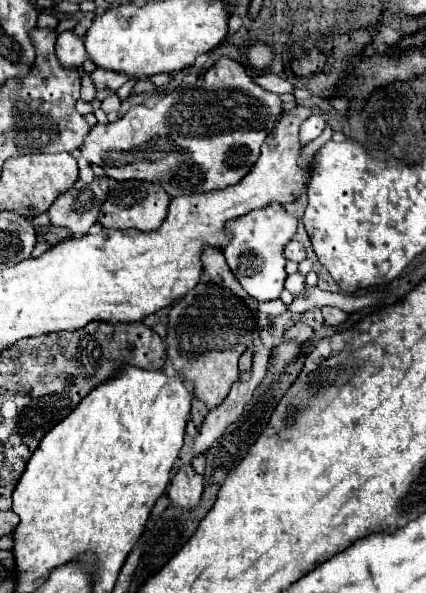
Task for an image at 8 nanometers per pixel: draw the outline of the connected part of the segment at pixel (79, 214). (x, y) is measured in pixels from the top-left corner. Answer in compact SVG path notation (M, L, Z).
M79 180L67 194L61 194L49 208L51 226L61 226L75 236L85 236L97 222L101 204L107 198L107 180L93 180L85 184Z

